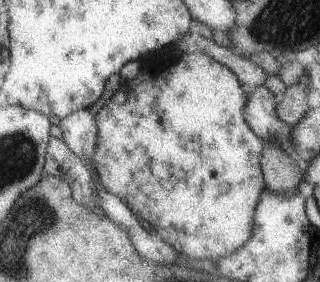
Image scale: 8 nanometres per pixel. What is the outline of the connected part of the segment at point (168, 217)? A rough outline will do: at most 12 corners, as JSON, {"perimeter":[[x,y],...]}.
{"perimeter":[[202,51],[98,112],[102,184],[199,264],[253,236],[266,142]]}

